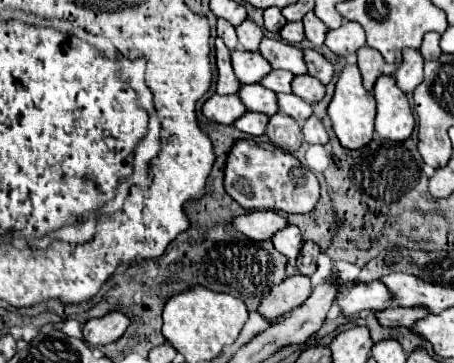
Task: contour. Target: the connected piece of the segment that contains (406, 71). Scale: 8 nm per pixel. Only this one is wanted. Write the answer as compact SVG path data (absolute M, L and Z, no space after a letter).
M405 48L403 50L403 62L399 64L399 70L395 72L397 86L403 92L413 92L415 86L421 84L423 78L423 58L419 50Z

